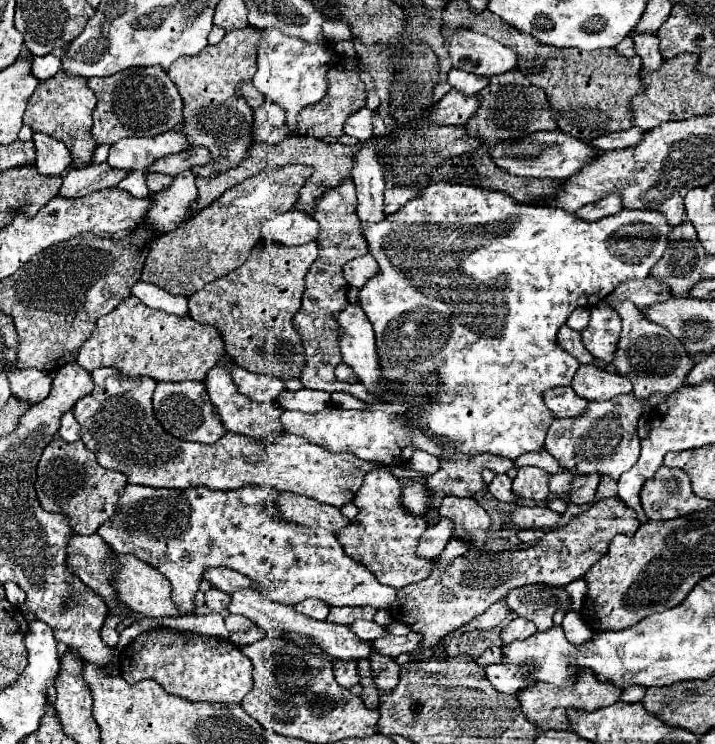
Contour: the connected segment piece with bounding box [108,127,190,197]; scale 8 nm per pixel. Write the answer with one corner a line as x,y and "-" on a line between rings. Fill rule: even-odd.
174,127
166,133
160,133
156,137
146,137
146,139
138,139
138,137
126,137
120,139
118,143
114,143
110,147
110,155
108,155
108,165
114,169
126,169
126,177
118,183
120,189
132,193
134,197
146,197
150,191
146,187
146,179
148,179
148,169
162,157
170,155
170,153
178,153
182,149
188,149
188,135
182,131
182,127

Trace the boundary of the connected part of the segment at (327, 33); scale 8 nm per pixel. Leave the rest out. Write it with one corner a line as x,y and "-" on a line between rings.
326,18
322,24
323,35
330,43
338,43
351,38
351,29
341,20

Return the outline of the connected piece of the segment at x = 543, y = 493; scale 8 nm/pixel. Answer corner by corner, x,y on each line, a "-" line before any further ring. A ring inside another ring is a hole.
524,465
524,467
518,467
518,475
512,481
512,491
520,499
542,501
542,499
550,497
548,481
550,481
550,473
548,471

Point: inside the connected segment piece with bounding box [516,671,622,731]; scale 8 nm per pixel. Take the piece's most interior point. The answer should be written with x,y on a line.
546,706

